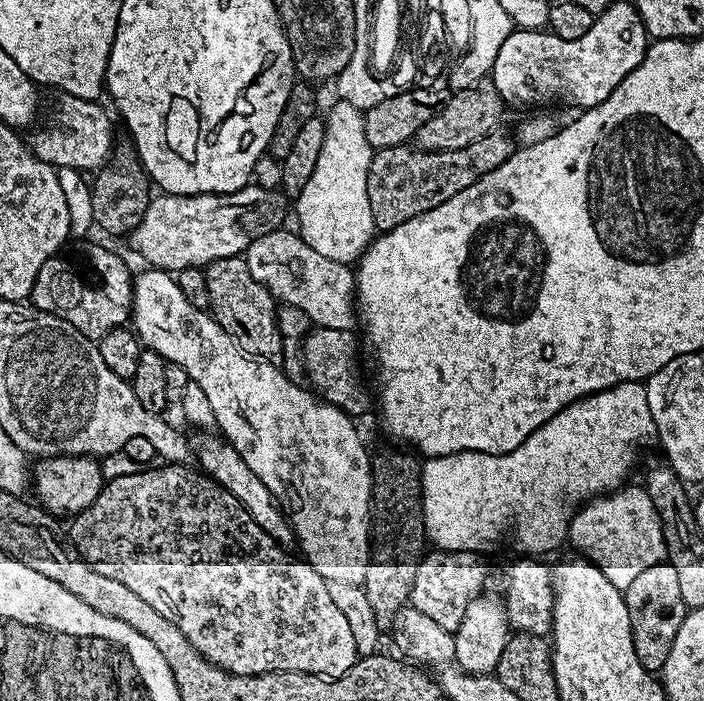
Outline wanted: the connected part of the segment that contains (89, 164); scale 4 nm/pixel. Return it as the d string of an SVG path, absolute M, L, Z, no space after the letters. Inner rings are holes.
M77 96L59 97L60 105L56 108L56 125L45 132L36 132L30 139L30 147L40 160L55 166L74 167L88 174L98 170L112 155L112 120L106 109L96 100L83 100Z

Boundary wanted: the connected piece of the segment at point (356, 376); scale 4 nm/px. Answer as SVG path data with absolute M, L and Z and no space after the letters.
M313 327L304 337L302 345L302 368L312 379L311 387L315 395L326 398L327 403L341 408L353 418L368 408L368 392L364 389L364 380L360 377L360 360L356 357L356 335L352 330L330 330Z

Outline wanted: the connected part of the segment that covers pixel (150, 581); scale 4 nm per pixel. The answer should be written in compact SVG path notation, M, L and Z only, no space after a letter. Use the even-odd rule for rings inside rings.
M164 462L159 466L161 468L148 466L143 470L132 470L136 472L116 476L113 480L111 477L100 489L98 498L94 498L92 505L76 513L71 521L72 540L70 536L71 547L76 553L90 566L94 566L98 574L106 574L106 578L115 578L117 582L122 582L128 589L134 590L134 594L139 594L150 606L154 606L154 610L158 610L162 618L174 622L174 626L178 626L178 630L186 634L194 650L201 652L210 663L217 664L222 670L239 676L298 671L327 677L329 680L346 674L358 659L354 634L346 623L342 610L338 610L334 598L330 598L329 581L324 580L322 574L318 574L318 570L314 570L306 559L299 555L291 556L281 541L266 534L266 530L262 530L262 526L258 526L258 522L254 522L254 518L246 514L242 502L238 502L238 498L234 498L234 494L230 494L230 490L226 490L217 480L195 467L187 468L189 465L184 462Z

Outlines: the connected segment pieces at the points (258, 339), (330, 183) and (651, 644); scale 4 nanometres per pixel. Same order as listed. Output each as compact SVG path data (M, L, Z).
M243 255L222 258L207 265L206 287L210 315L220 323L222 330L226 330L226 334L232 336L242 351L262 360L275 361L283 357L284 339L278 330L276 317L278 301L269 288L262 286L262 282L250 274Z
M337 99L336 105L323 117L326 138L322 138L322 154L318 154L318 166L314 166L314 174L310 174L310 182L300 191L294 200L294 216L300 223L298 235L318 254L326 258L334 258L334 262L351 265L359 261L374 239L377 231L374 218L370 214L370 198L368 197L368 171L374 149L366 138L366 122L364 112L350 106L350 102Z
M667 562L652 564L650 570L642 570L641 576L634 578L634 583L623 589L622 595L630 614L632 641L638 662L642 662L647 672L659 673L686 613L678 583L678 570L674 570L674 566Z

